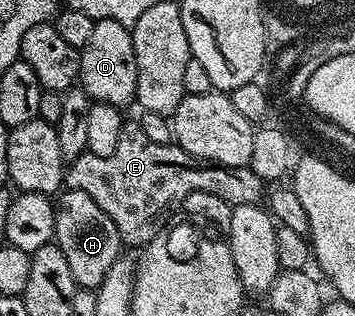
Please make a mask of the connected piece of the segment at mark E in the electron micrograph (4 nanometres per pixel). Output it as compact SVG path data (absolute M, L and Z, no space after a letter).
M138 122L124 123L121 142L117 142L117 150L113 150L109 158L86 151L66 165L66 187L85 190L85 194L113 218L113 226L117 226L124 245L146 245L156 231L159 215L169 211L174 204L176 207L191 192L217 194L217 198L225 198L232 206L260 203L265 184L255 177L251 167L226 168L187 158L183 168L171 168L167 172L167 151L168 145L152 142Z

